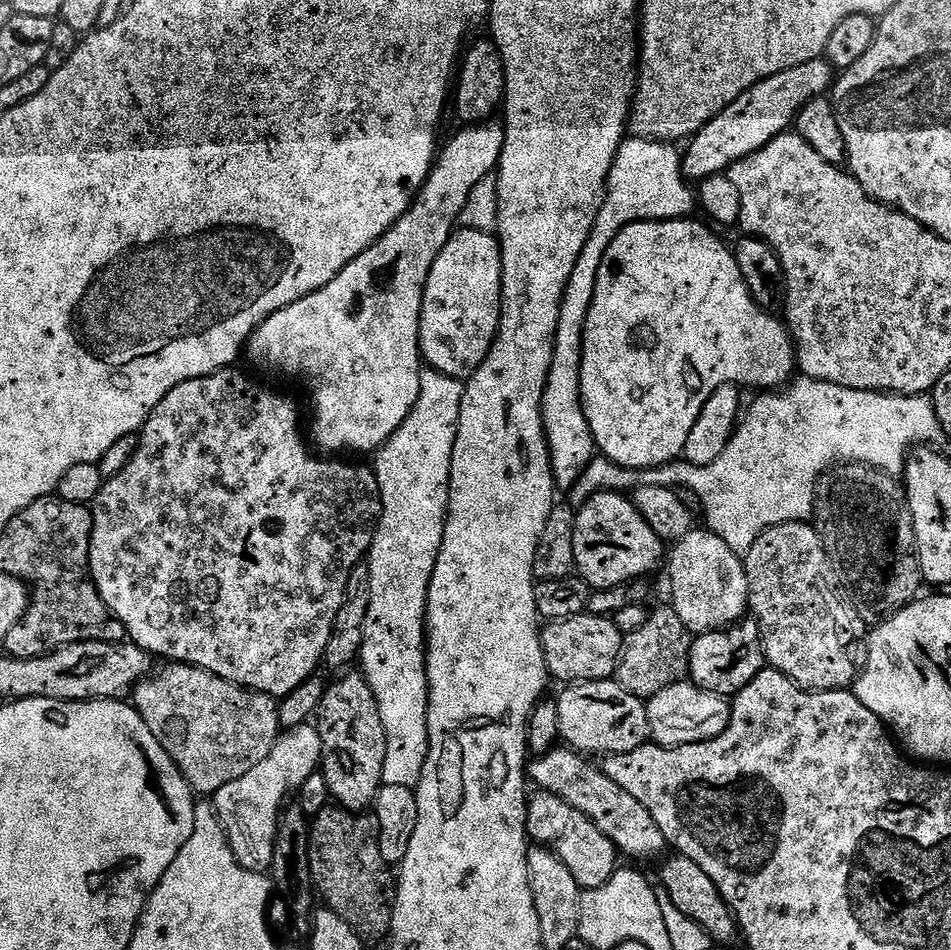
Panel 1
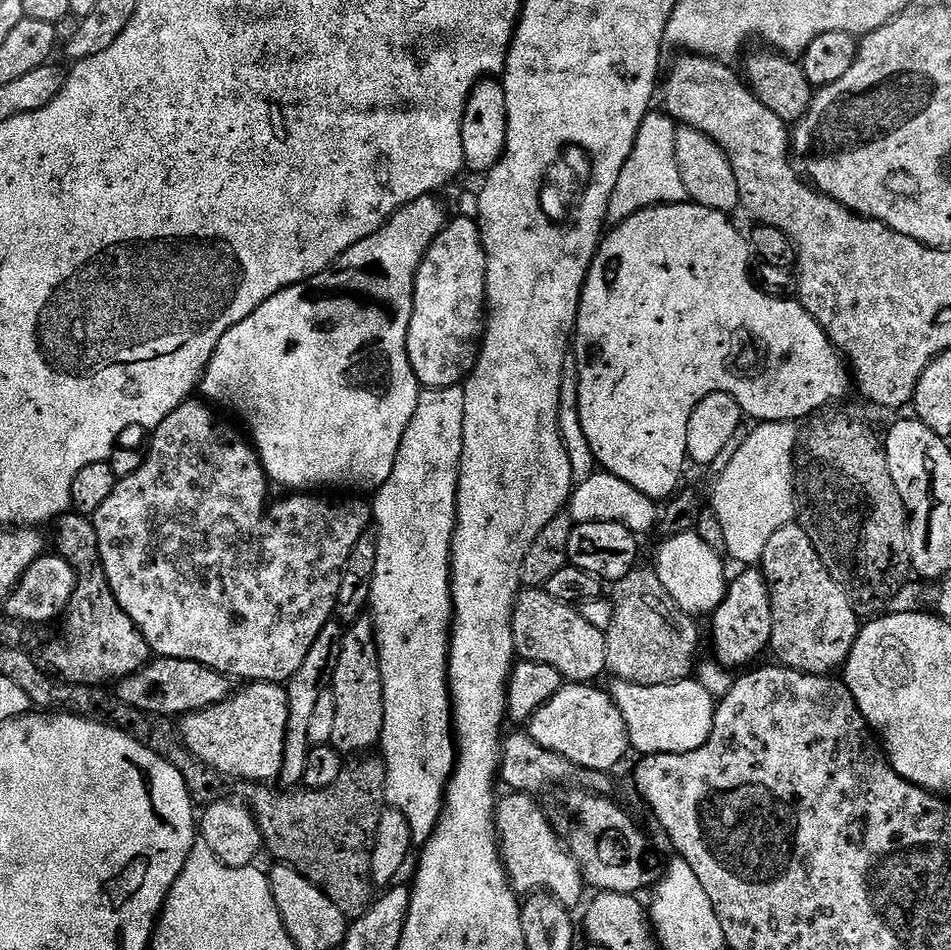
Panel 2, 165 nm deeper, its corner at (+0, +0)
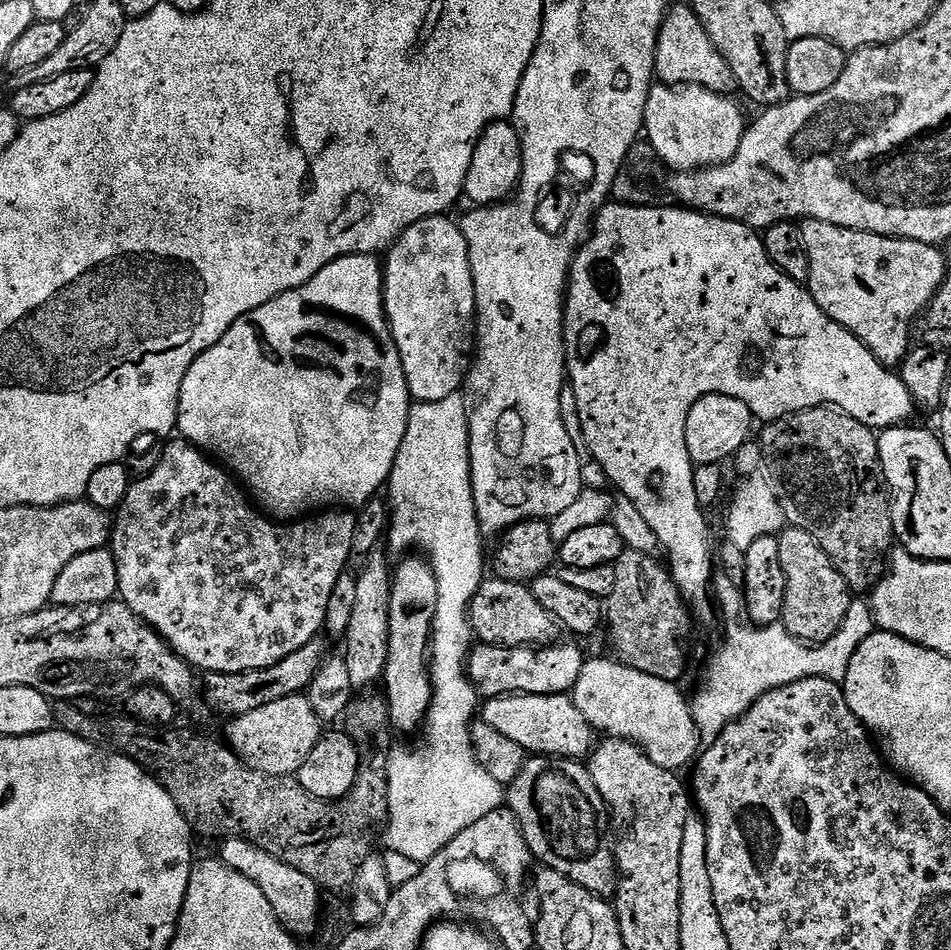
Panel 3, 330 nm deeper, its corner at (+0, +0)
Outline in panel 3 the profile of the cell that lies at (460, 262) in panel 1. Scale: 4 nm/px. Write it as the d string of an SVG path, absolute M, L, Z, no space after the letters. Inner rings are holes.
M445 214L414 222L414 226L406 229L387 249L382 260L384 312L388 315L388 325L402 358L408 393L416 402L439 402L442 398L450 398L450 394L460 392L472 368L476 350L476 295L474 274L470 270L470 250L459 223L450 217Z

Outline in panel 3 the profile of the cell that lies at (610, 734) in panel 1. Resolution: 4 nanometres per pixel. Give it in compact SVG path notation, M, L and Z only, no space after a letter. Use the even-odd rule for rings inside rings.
M571 695L500 696L497 700L484 700L482 718L486 726L494 726L504 737L518 742L525 753L541 756L563 756L565 760L580 760L591 753L597 743L597 733L582 718L582 710L572 701Z

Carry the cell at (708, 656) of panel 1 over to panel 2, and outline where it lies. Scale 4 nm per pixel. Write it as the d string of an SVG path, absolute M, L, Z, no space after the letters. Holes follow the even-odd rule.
M748 566L735 577L731 577L728 585L728 593L722 598L722 602L711 613L712 620L712 652L716 663L723 666L725 670L737 670L736 668L747 669L751 660L759 658L763 652L769 651L772 642L772 595L768 592L768 583L763 571L756 566Z

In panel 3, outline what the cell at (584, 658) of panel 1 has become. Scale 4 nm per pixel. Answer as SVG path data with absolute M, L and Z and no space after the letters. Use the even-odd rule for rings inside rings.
M495 578L485 579L480 589L474 594L468 611L475 639L482 644L493 644L499 648L526 648L529 646L547 646L561 639L560 623L552 617L550 610L542 607L542 602L534 598L531 587L518 582L506 582Z

